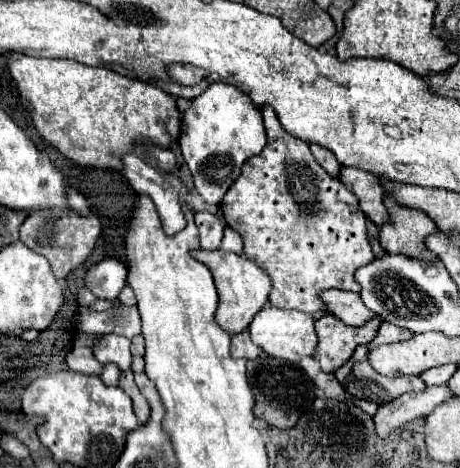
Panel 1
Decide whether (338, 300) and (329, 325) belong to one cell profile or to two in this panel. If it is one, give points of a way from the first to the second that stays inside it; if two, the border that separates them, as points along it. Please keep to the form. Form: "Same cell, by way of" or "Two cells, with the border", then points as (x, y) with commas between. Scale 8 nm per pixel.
Two cells, with the border (327, 312), (335, 315), (346, 325), (350, 325), (350, 327), (361, 327), (372, 317), (375, 317), (375, 315)

